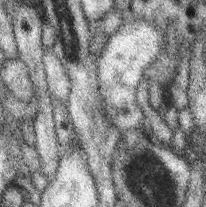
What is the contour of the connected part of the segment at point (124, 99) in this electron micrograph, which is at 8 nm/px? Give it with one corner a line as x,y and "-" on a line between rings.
131,17
122,20
121,24
105,39
102,49
94,57
100,108
104,112
105,120
111,127
115,127
120,135
133,130
145,131
145,118
138,107
135,93
144,69
157,58
162,44
164,44
164,33
157,29
153,21

